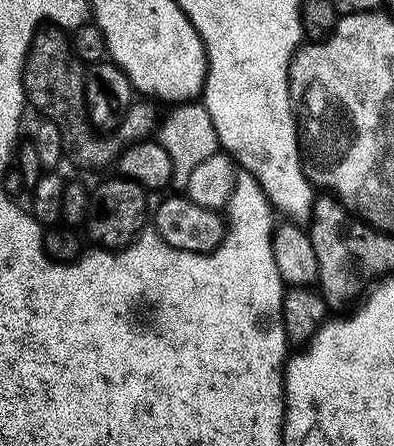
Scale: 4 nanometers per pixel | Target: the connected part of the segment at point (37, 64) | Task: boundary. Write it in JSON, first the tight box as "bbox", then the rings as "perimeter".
{"bbox":[24,28,157,170],"perimeter":[[[41,28],[37,30],[32,46],[28,49],[28,59],[24,61],[24,97],[31,109],[33,106],[42,117],[49,118],[56,125],[64,141],[64,150],[74,165],[84,170],[100,170],[103,166],[112,166],[120,158],[126,144],[147,139],[157,129],[157,107],[148,100],[133,101],[114,130],[116,138],[101,136],[90,123],[85,106],[85,71],[85,67],[74,60],[71,41],[59,29]]]}

